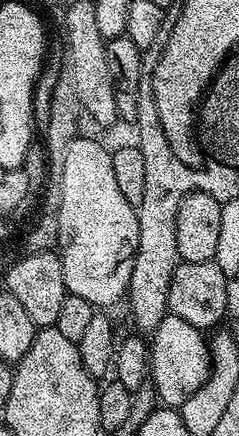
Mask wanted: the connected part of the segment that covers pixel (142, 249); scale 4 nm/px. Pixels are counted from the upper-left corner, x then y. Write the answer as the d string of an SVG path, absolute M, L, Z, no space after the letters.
M148 61L142 65L136 123L140 127L138 146L146 161L146 189L142 193L142 205L135 207L138 217L138 249L126 296L126 304L132 310L132 319L136 322L135 330L140 333L156 331L165 315L169 314L170 277L174 277L174 269L182 262L176 232L178 205L182 205L191 191L212 187L212 179L208 179L208 175L192 175L192 171L184 171L184 167L192 167L192 163L188 163L183 153L176 152L173 139L162 129L152 96L152 68L153 64Z

